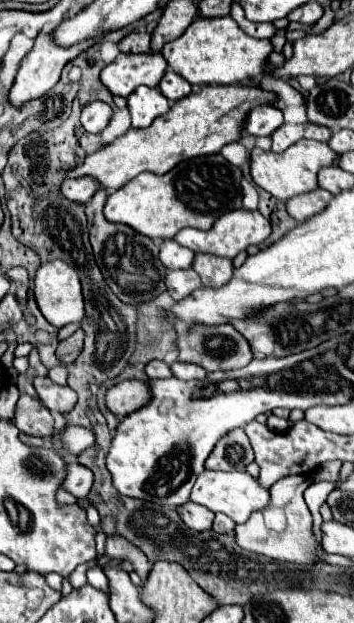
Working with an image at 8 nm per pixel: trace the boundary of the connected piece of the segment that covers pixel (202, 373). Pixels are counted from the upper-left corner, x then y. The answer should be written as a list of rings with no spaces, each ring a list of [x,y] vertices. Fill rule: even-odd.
[[[176,361],[176,363],[170,365],[170,369],[172,369],[174,377],[178,377],[178,379],[182,379],[182,381],[204,379],[204,377],[206,377],[206,369],[202,369],[202,367],[198,367],[198,365],[192,365],[192,363],[180,363],[180,361]]]

